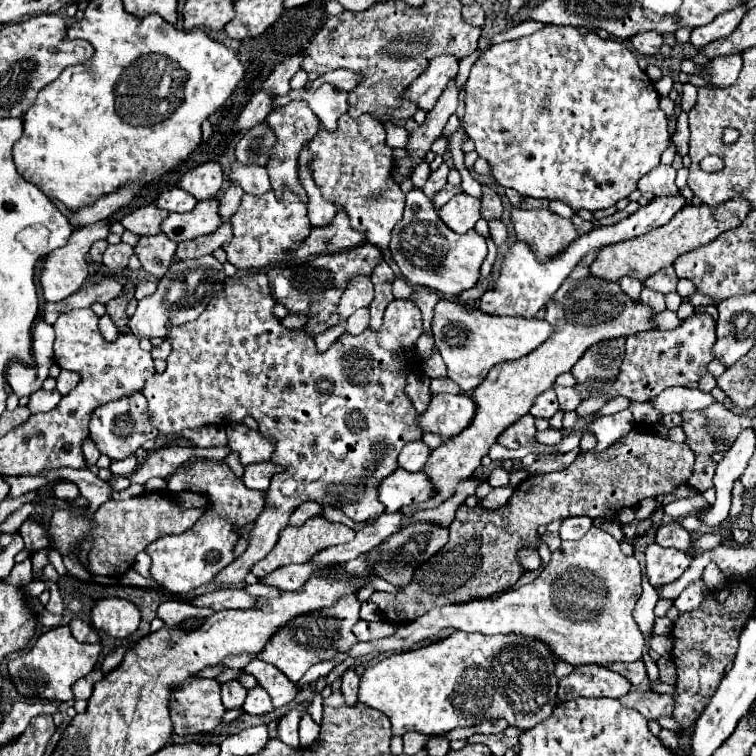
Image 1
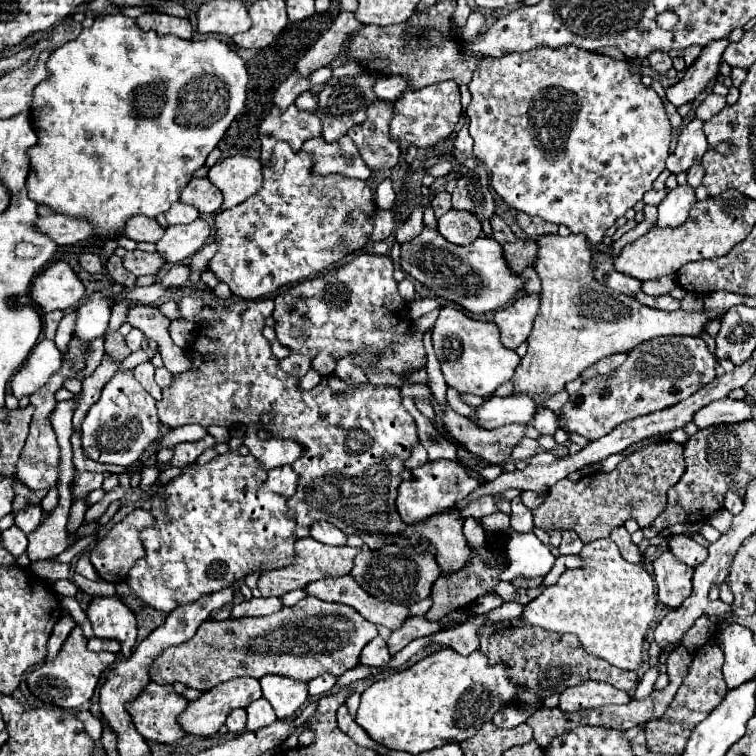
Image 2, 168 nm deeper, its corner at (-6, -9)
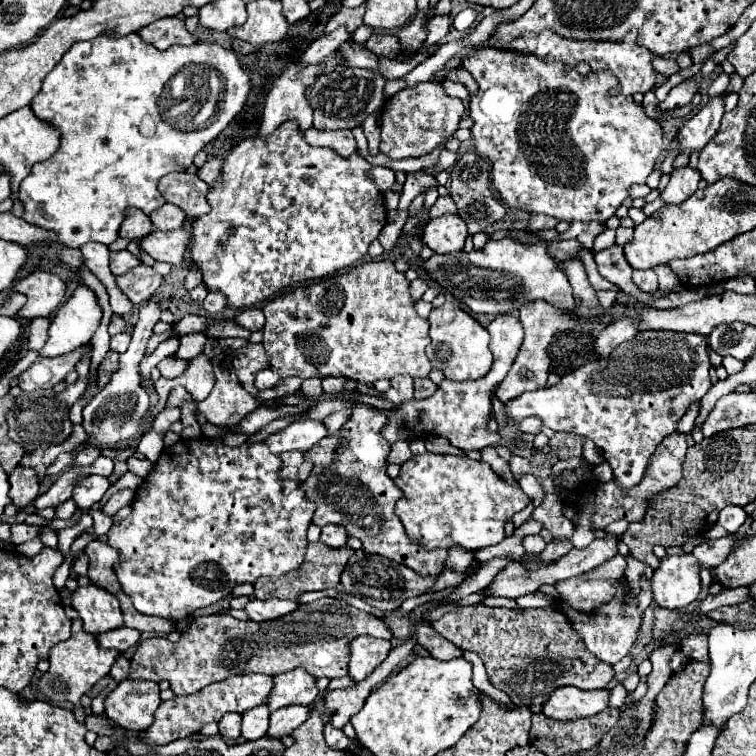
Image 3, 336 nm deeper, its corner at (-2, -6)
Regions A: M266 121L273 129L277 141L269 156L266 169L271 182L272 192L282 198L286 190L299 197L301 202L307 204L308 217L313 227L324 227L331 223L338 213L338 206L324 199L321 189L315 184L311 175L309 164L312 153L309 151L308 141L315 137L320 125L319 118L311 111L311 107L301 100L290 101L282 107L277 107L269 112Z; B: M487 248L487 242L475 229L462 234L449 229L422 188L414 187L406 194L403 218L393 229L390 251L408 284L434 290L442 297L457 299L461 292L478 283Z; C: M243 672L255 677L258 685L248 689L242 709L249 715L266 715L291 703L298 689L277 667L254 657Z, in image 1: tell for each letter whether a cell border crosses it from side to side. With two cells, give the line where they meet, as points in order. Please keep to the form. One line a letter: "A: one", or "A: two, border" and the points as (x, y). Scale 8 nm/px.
A: two, border (305, 147), (298, 155), (298, 177), (306, 193), (307, 203)
B: one
C: two, border (258, 685), (267, 693), (270, 701), (276, 707)

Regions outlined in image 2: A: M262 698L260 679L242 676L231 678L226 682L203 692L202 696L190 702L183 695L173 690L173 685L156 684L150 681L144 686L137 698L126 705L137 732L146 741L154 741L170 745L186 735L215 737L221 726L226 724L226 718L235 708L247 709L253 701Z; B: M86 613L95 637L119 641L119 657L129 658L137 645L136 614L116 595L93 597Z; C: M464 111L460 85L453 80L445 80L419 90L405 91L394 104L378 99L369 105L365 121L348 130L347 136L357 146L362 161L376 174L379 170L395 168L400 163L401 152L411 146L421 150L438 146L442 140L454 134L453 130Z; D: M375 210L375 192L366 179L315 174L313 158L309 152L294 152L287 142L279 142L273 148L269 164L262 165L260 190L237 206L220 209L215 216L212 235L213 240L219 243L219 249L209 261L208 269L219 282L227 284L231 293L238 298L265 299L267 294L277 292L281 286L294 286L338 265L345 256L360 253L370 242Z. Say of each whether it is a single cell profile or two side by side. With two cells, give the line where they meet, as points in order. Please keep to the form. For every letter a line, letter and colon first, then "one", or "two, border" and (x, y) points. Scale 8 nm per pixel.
A: two, border (188, 701), (176, 718), (176, 723), (186, 734)
B: one
C: two, border (393, 104), (393, 113), (389, 122), (389, 133), (401, 151)
D: one

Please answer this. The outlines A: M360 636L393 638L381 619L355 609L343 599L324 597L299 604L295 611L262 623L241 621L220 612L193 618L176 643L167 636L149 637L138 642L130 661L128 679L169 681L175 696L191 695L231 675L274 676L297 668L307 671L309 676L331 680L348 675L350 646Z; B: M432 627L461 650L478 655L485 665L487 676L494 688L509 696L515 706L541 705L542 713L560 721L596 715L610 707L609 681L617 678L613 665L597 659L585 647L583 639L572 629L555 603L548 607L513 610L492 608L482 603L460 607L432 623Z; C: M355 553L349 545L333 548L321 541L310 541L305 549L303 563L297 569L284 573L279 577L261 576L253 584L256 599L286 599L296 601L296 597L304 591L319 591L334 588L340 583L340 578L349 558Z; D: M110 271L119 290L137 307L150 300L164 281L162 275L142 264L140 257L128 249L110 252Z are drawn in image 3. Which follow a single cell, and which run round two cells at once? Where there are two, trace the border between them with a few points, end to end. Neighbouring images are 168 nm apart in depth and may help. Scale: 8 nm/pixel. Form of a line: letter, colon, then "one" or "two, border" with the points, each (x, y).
A: one
B: two, border (604, 689), (586, 689), (573, 685), (561, 686), (542, 706)
C: one
D: two, border (141, 264), (139, 263), (115, 276)

